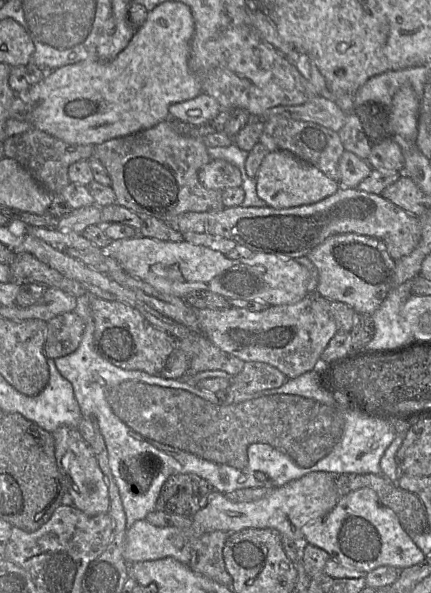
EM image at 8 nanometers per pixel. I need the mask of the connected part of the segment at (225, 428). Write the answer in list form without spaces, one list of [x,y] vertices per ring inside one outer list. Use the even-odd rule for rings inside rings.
[[[88,292],[78,297],[74,309],[84,322],[79,347],[54,361],[60,374],[72,384],[82,416],[96,420],[99,425],[125,512],[127,529],[155,511],[161,488],[172,475],[194,473],[207,480],[215,491],[228,494],[244,488],[281,487],[312,472],[381,474],[380,460],[397,436],[393,425],[358,407],[338,401],[319,386],[315,369],[288,379],[278,388],[255,393],[239,392],[230,385],[227,398],[220,402],[214,392],[202,391],[187,384],[184,379],[167,379],[141,370],[125,370],[102,358],[94,348],[91,297]],[[143,455],[149,455],[155,462],[155,477],[147,489],[141,483],[128,482],[123,478],[126,461]]]

